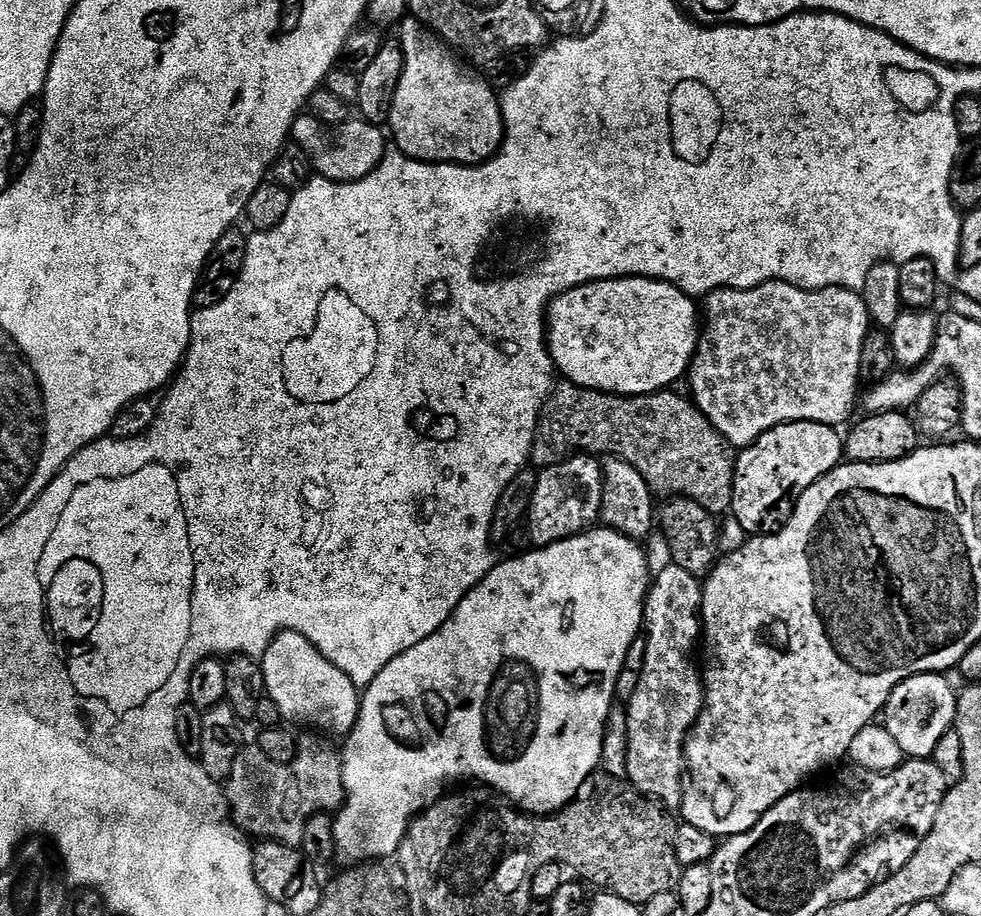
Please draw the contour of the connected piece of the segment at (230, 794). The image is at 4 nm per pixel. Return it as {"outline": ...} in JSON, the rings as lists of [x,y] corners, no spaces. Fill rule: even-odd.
{"outline":[[[304,735],[308,736],[299,737],[296,757],[289,764],[270,762],[259,746],[245,747],[238,754],[226,781],[228,811],[236,827],[249,837],[299,845],[301,829],[311,816],[335,813],[344,803],[341,753],[335,752],[323,735]]]}

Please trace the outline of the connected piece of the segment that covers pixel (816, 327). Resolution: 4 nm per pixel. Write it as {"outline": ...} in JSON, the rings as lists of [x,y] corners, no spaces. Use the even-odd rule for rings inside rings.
{"outline":[[[777,280],[753,288],[719,288],[703,297],[702,316],[704,321],[700,341],[696,344],[696,352],[692,355],[692,364],[689,365],[686,373],[689,386],[692,388],[690,399],[700,409],[701,414],[727,438],[733,449],[743,450],[747,448],[762,434],[766,434],[771,428],[776,428],[780,424],[813,420],[819,424],[840,426],[840,423],[851,414],[855,402],[857,405],[858,392],[856,396],[856,387],[862,383],[860,374],[862,346],[870,331],[866,302],[863,301],[861,293],[851,292],[845,288],[806,290]]]}

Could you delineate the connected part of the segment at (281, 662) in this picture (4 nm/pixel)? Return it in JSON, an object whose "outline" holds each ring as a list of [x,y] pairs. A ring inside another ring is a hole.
{"outline":[[[279,632],[270,642],[260,668],[264,672],[266,696],[273,700],[285,721],[305,724],[305,729],[321,733],[337,732],[340,738],[347,737],[356,719],[360,716],[361,693],[329,660],[302,634]]]}

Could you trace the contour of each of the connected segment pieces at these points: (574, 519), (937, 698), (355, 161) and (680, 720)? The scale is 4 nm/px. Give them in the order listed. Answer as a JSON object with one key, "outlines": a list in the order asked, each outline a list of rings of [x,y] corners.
{"outlines":[[[[572,454],[537,475],[534,498],[526,517],[528,538],[533,545],[556,544],[579,532],[587,532],[599,521],[604,485],[601,467],[601,461],[591,454]]],[[[940,674],[912,676],[903,680],[890,694],[884,706],[882,723],[890,730],[894,742],[902,746],[905,757],[928,758],[933,755],[938,740],[942,738],[956,722],[956,697],[950,685]]],[[[301,114],[297,116],[296,121],[293,122],[290,136],[291,139],[295,142],[295,144],[297,144],[299,148],[302,149],[304,153],[306,153],[306,155],[308,156],[309,165],[311,165],[311,167],[315,169],[315,171],[319,173],[319,175],[323,176],[326,180],[335,180],[341,184],[348,184],[352,180],[361,180],[362,178],[366,178],[369,174],[371,174],[373,170],[376,169],[378,165],[380,165],[380,163],[382,163],[382,161],[384,161],[384,157],[386,155],[386,147],[384,148],[384,140],[386,144],[386,136],[385,133],[383,136],[380,131],[381,129],[377,127],[377,125],[369,124],[368,121],[363,118],[349,119],[347,124],[330,125],[324,124],[321,120],[314,119],[313,116],[311,116],[310,114]]],[[[669,563],[660,573],[655,573],[644,597],[644,623],[642,641],[645,644],[645,660],[633,697],[627,700],[628,710],[628,775],[631,787],[641,796],[656,801],[665,809],[679,809],[686,791],[686,761],[684,742],[692,730],[701,709],[704,708],[704,681],[701,669],[692,661],[692,651],[697,651],[702,636],[700,607],[704,590],[701,581],[690,575],[682,566]]]]}

